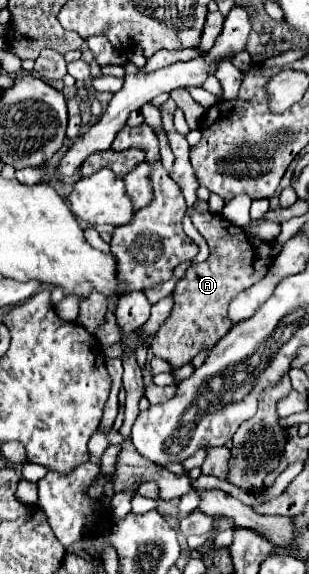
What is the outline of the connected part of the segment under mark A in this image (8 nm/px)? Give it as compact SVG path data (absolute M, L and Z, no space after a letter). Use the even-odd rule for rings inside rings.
M158 95L152 105L160 111L162 127L164 127L164 133L168 137L170 149L174 153L174 167L172 167L172 171L168 175L172 175L172 179L180 185L180 189L184 193L184 199L188 203L188 215L192 219L192 223L202 223L200 233L202 233L202 237L206 239L206 243L210 247L210 257L200 265L188 267L184 277L176 283L172 313L162 323L162 327L158 329L158 333L154 335L154 339L150 343L150 349L152 349L152 353L156 357L168 359L172 363L172 367L178 369L178 367L190 363L200 351L210 351L228 333L228 329L232 327L232 321L228 321L228 305L230 305L230 301L240 291L248 289L250 285L254 285L258 279L262 279L268 273L268 269L274 263L274 259L278 257L282 245L276 243L276 239L262 241L260 237L256 237L250 231L250 225L246 225L246 231L244 231L240 227L226 225L230 221L226 221L222 215L200 213L200 211L194 209L196 207L196 189L200 185L198 185L198 179L194 175L192 165L188 163L188 147L190 145L184 139L184 135L180 135L174 129L172 113L162 111L162 103L166 99L168 97ZM258 259L264 259L264 269L254 269Z

